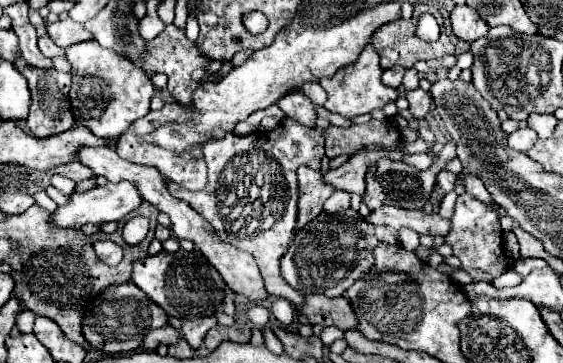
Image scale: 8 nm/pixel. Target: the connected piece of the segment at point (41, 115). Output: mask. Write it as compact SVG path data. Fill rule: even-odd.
M22 58L16 60L16 68L24 74L24 78L30 84L32 90L32 104L30 104L30 114L26 118L26 126L30 128L30 132L36 138L46 138L46 136L54 136L60 132L66 132L70 128L74 128L74 114L70 110L70 100L68 100L68 92L70 92L70 74L62 74L58 70L40 70L40 68L26 68L26 62Z

